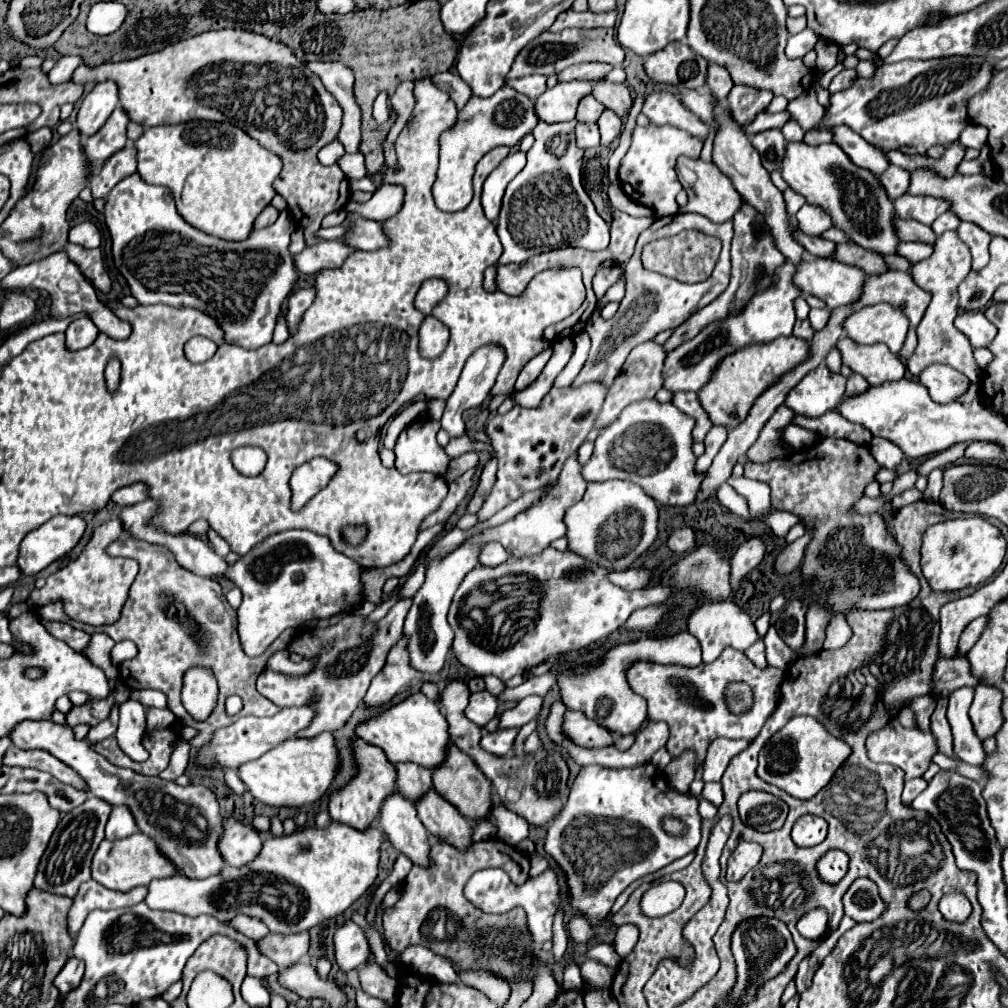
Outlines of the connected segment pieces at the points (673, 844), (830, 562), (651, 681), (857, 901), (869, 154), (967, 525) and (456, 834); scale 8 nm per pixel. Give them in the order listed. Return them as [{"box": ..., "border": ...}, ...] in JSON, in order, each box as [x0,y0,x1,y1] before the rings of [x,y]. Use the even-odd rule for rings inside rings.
[{"box":[544,763,700,927],"border":[[[652,763],[626,767],[626,769],[588,765],[588,767],[582,767],[580,773],[576,775],[566,805],[554,817],[552,825],[548,827],[544,851],[558,863],[558,867],[566,875],[570,907],[576,913],[586,915],[592,927],[598,927],[610,915],[610,909],[616,897],[632,881],[648,873],[654,873],[662,869],[664,865],[692,853],[698,843],[700,843],[698,799],[692,795],[686,797],[686,795],[676,793],[668,785],[664,773],[656,769]],[[664,817],[676,817],[684,825],[682,835],[664,833],[664,825],[660,825]]]},{"box":[744,439,918,613],"border":[[[824,439],[812,449],[794,451],[784,459],[772,459],[766,463],[746,461],[744,477],[758,479],[770,485],[772,489],[772,507],[790,511],[804,519],[804,525],[814,525],[812,541],[804,557],[804,577],[808,585],[814,585],[818,591],[826,593],[826,601],[834,611],[844,613],[850,607],[858,609],[894,609],[910,603],[918,591],[918,579],[908,571],[908,567],[898,557],[898,545],[890,535],[882,515],[848,515],[848,509],[862,497],[864,487],[874,481],[874,473],[880,465],[872,459],[866,445],[856,445],[848,439]]]},{"box":[626,649,784,777],"border":[[[724,649],[720,657],[712,663],[702,663],[698,667],[686,669],[684,665],[660,665],[652,661],[634,661],[626,673],[628,685],[646,699],[648,703],[648,721],[666,721],[670,727],[670,737],[666,749],[672,759],[678,759],[686,751],[696,753],[696,777],[704,773],[704,759],[710,743],[718,737],[726,739],[748,739],[752,741],[766,719],[772,715],[776,701],[780,697],[780,683],[784,671],[766,667],[764,671],[754,667],[752,661],[742,651]],[[730,681],[744,681],[754,691],[754,711],[750,717],[736,717],[726,711],[720,687],[726,687]]]},{"box":[844,877,884,921],"border":[[[868,877],[856,879],[844,895],[844,913],[854,921],[874,921],[884,911],[876,883]]]},{"box":[832,125,890,173],"border":[[[846,125],[832,127],[834,141],[844,149],[844,153],[850,157],[854,165],[860,165],[862,169],[870,173],[882,173],[890,163],[882,151],[872,147],[868,141],[864,141],[856,131],[848,129]]]},{"box":[922,517,1006,591],"border":[[[982,517],[954,519],[932,525],[922,543],[922,573],[932,591],[962,591],[988,581],[1000,567],[1006,553],[1002,533]],[[950,539],[952,545],[950,545]]]},{"box":[416,787,472,849],"border":[[[434,787],[428,797],[420,797],[420,801],[416,801],[416,811],[428,833],[442,835],[446,843],[458,849],[466,849],[472,843],[470,821],[460,815],[454,805],[448,805],[444,797],[438,797]]]}]

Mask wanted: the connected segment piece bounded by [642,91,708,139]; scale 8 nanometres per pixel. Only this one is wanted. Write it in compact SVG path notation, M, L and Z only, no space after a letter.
M658 91L646 95L642 113L656 125L674 125L678 129L688 131L690 135L706 139L708 127L700 121L700 117L696 117L690 109L686 109L674 93Z

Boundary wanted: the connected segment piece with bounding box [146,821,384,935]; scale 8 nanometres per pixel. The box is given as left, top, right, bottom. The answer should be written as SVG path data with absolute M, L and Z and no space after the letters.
M330 821L324 829L320 827L306 827L291 835L270 837L264 841L264 847L260 855L236 869L226 865L220 875L208 877L204 881L200 879L186 879L186 877L168 877L168 879L154 879L148 885L146 905L150 909L162 909L162 911L176 911L190 917L196 915L212 915L220 921L230 921L236 915L244 913L250 917L262 919L272 933L296 933L296 931L308 931L314 925L320 925L326 919L332 919L346 911L358 897L362 897L368 887L378 877L378 861L380 861L380 847L384 843L384 835L378 829L376 823L372 823L366 831L352 829L348 825L340 825L338 821Z

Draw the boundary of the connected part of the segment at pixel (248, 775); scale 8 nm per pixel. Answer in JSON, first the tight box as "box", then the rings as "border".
{"box":[238,733,336,807],"border":[[[320,733],[312,739],[290,739],[270,749],[256,761],[240,765],[238,775],[254,799],[276,807],[302,807],[318,801],[330,787],[336,773],[336,747],[332,733]]]}

